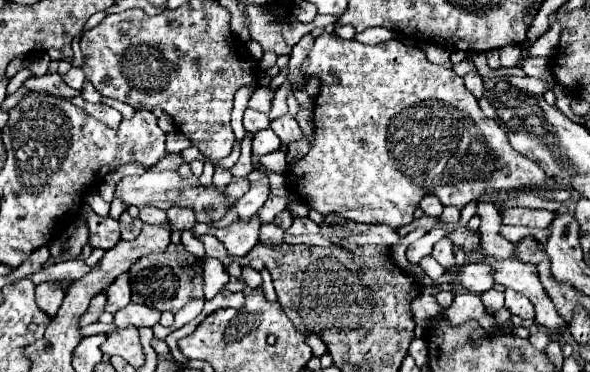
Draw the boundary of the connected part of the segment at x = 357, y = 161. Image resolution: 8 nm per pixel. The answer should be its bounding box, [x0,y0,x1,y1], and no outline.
[291,33,555,227]

